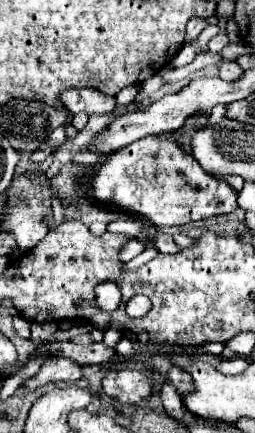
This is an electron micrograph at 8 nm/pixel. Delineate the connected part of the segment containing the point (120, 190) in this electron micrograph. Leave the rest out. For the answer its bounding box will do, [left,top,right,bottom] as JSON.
[88,135,238,227]

